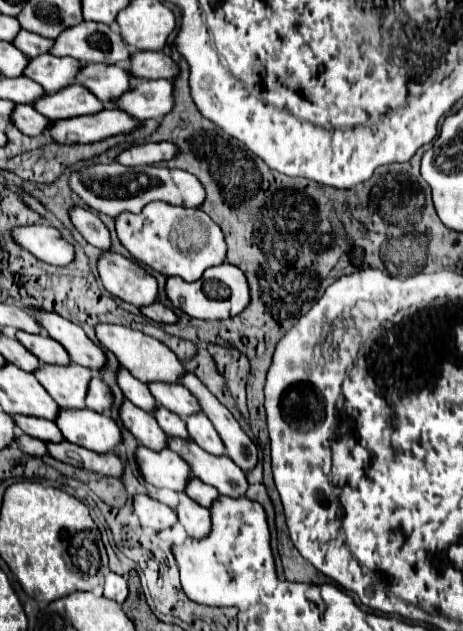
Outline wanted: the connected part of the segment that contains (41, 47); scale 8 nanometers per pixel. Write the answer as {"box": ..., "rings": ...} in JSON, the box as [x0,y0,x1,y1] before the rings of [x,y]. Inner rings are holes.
{"box":[16,31,52,59],"rings":[[[20,31],[16,35],[16,49],[24,51],[24,55],[28,55],[30,59],[32,57],[38,57],[42,53],[48,53],[48,49],[52,47],[52,39],[46,39],[46,37],[40,37],[36,33],[30,33],[30,31]]]}

